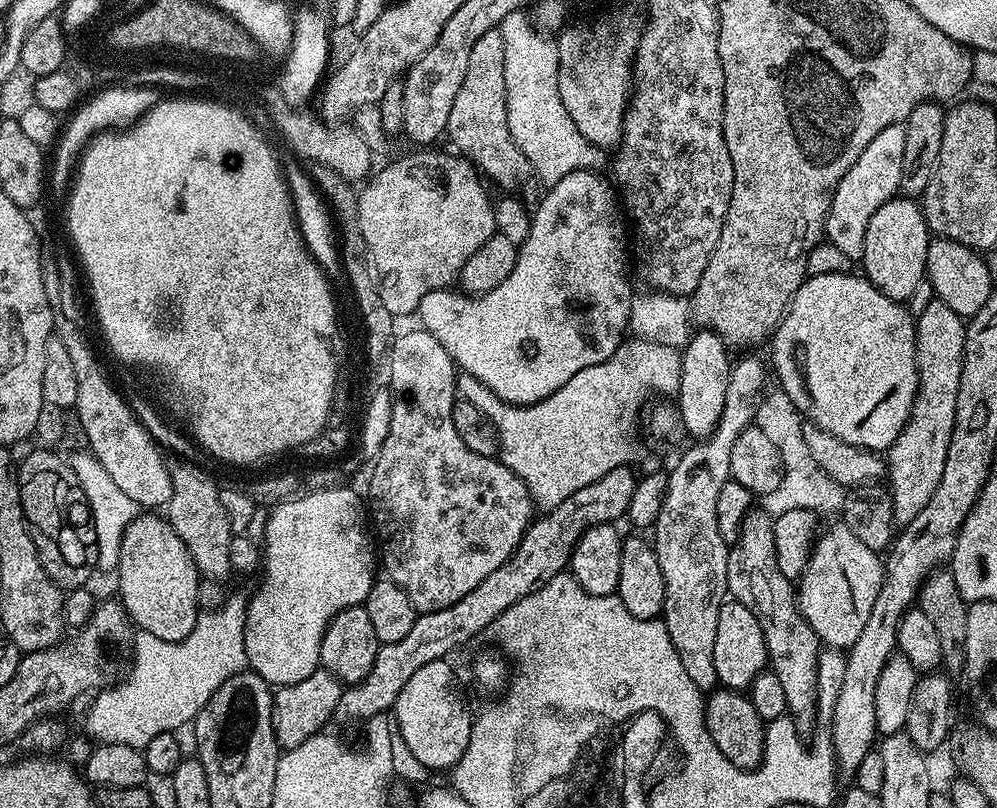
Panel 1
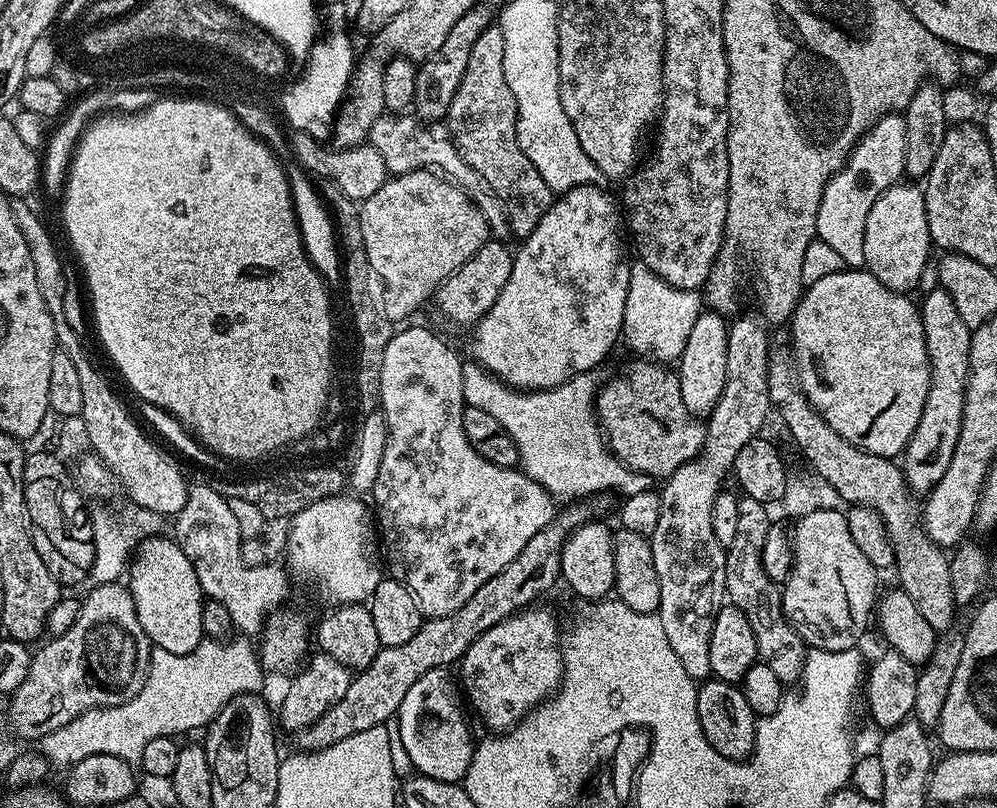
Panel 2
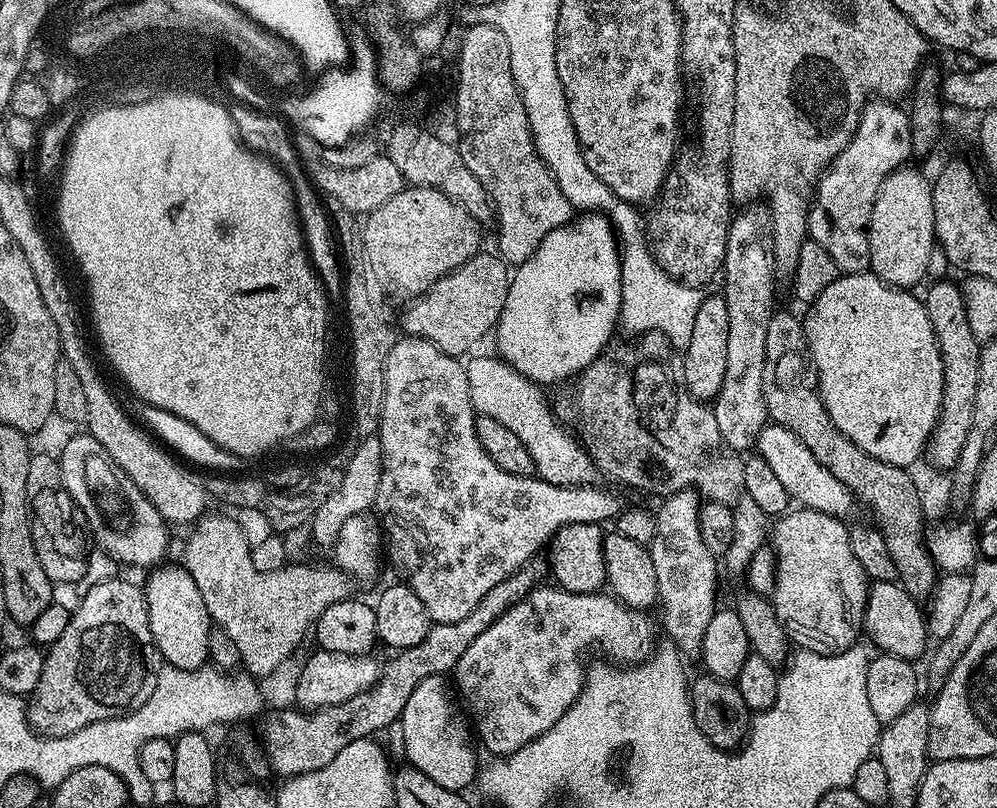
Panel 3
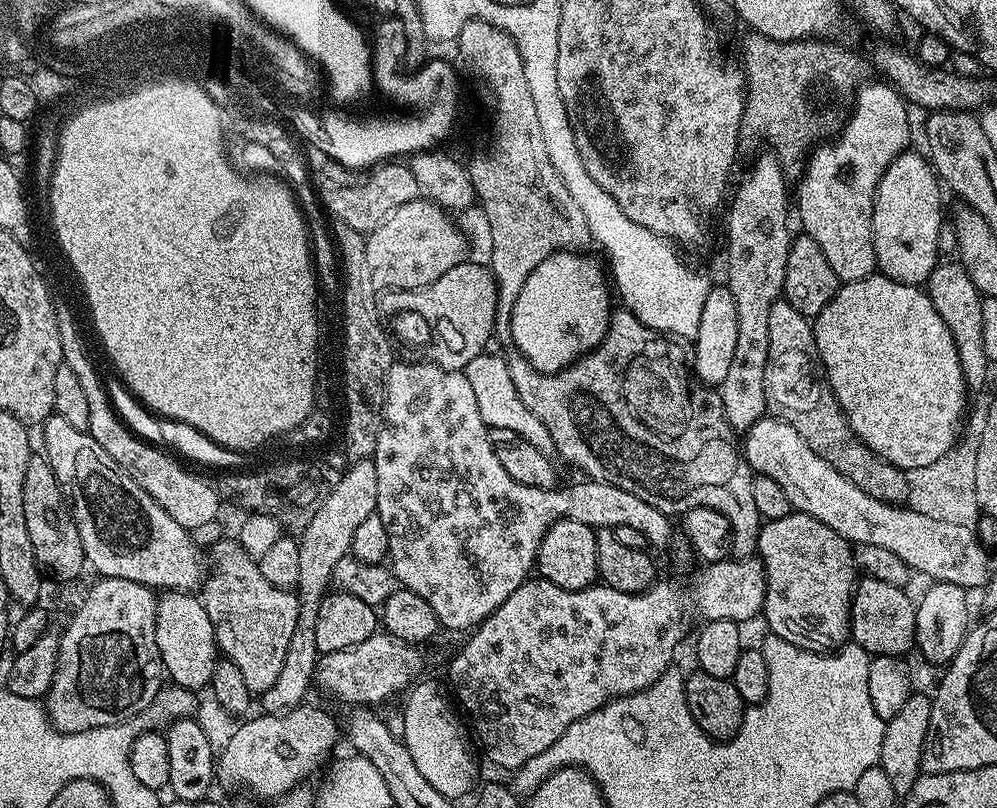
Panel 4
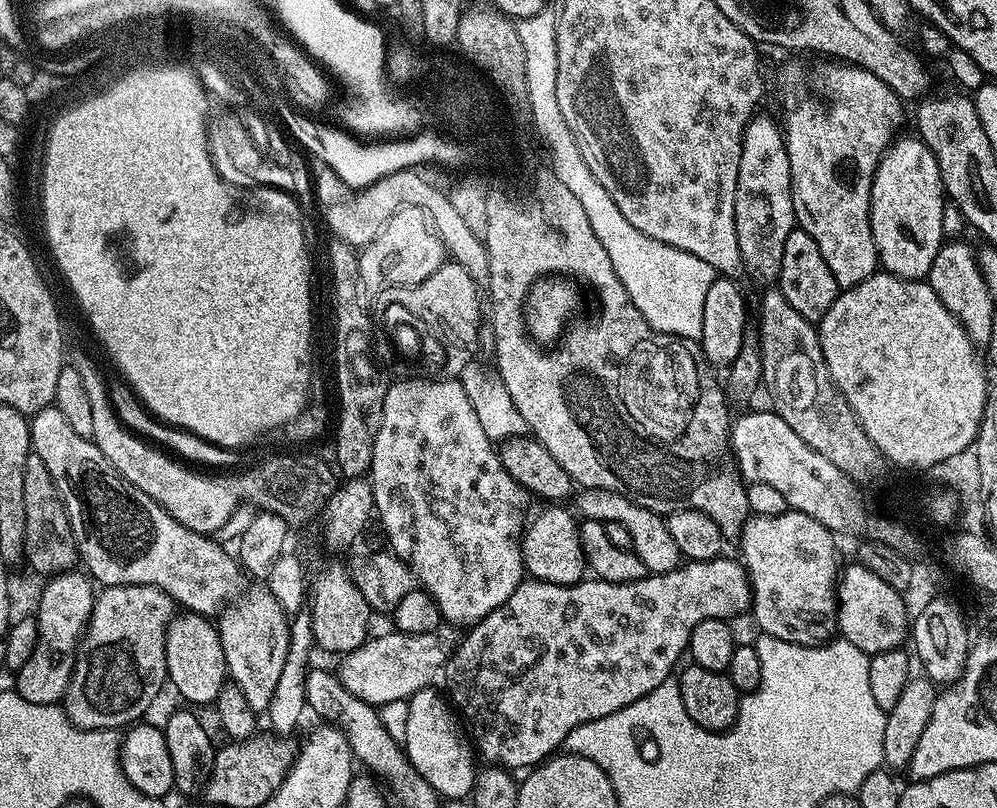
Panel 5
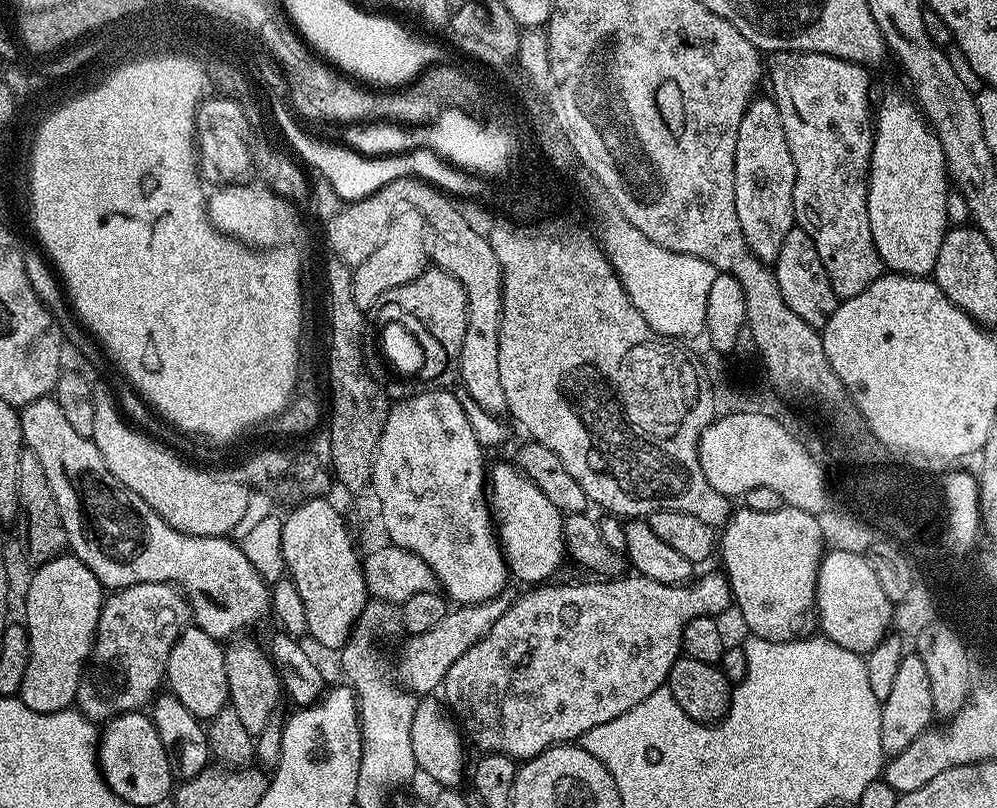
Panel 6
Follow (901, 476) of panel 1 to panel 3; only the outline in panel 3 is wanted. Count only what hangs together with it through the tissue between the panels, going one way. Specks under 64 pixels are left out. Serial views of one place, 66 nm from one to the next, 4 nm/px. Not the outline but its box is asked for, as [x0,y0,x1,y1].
[923,280,981,470]

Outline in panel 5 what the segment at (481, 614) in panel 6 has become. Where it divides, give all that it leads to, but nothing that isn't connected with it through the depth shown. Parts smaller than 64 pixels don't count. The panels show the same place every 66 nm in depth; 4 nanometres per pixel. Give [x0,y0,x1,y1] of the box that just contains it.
[338,626,458,706]

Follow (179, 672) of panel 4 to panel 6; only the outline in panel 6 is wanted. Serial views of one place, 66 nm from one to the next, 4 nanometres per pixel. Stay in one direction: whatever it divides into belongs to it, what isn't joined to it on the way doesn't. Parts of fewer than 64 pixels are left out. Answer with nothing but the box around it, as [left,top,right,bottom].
[166,626,229,722]

